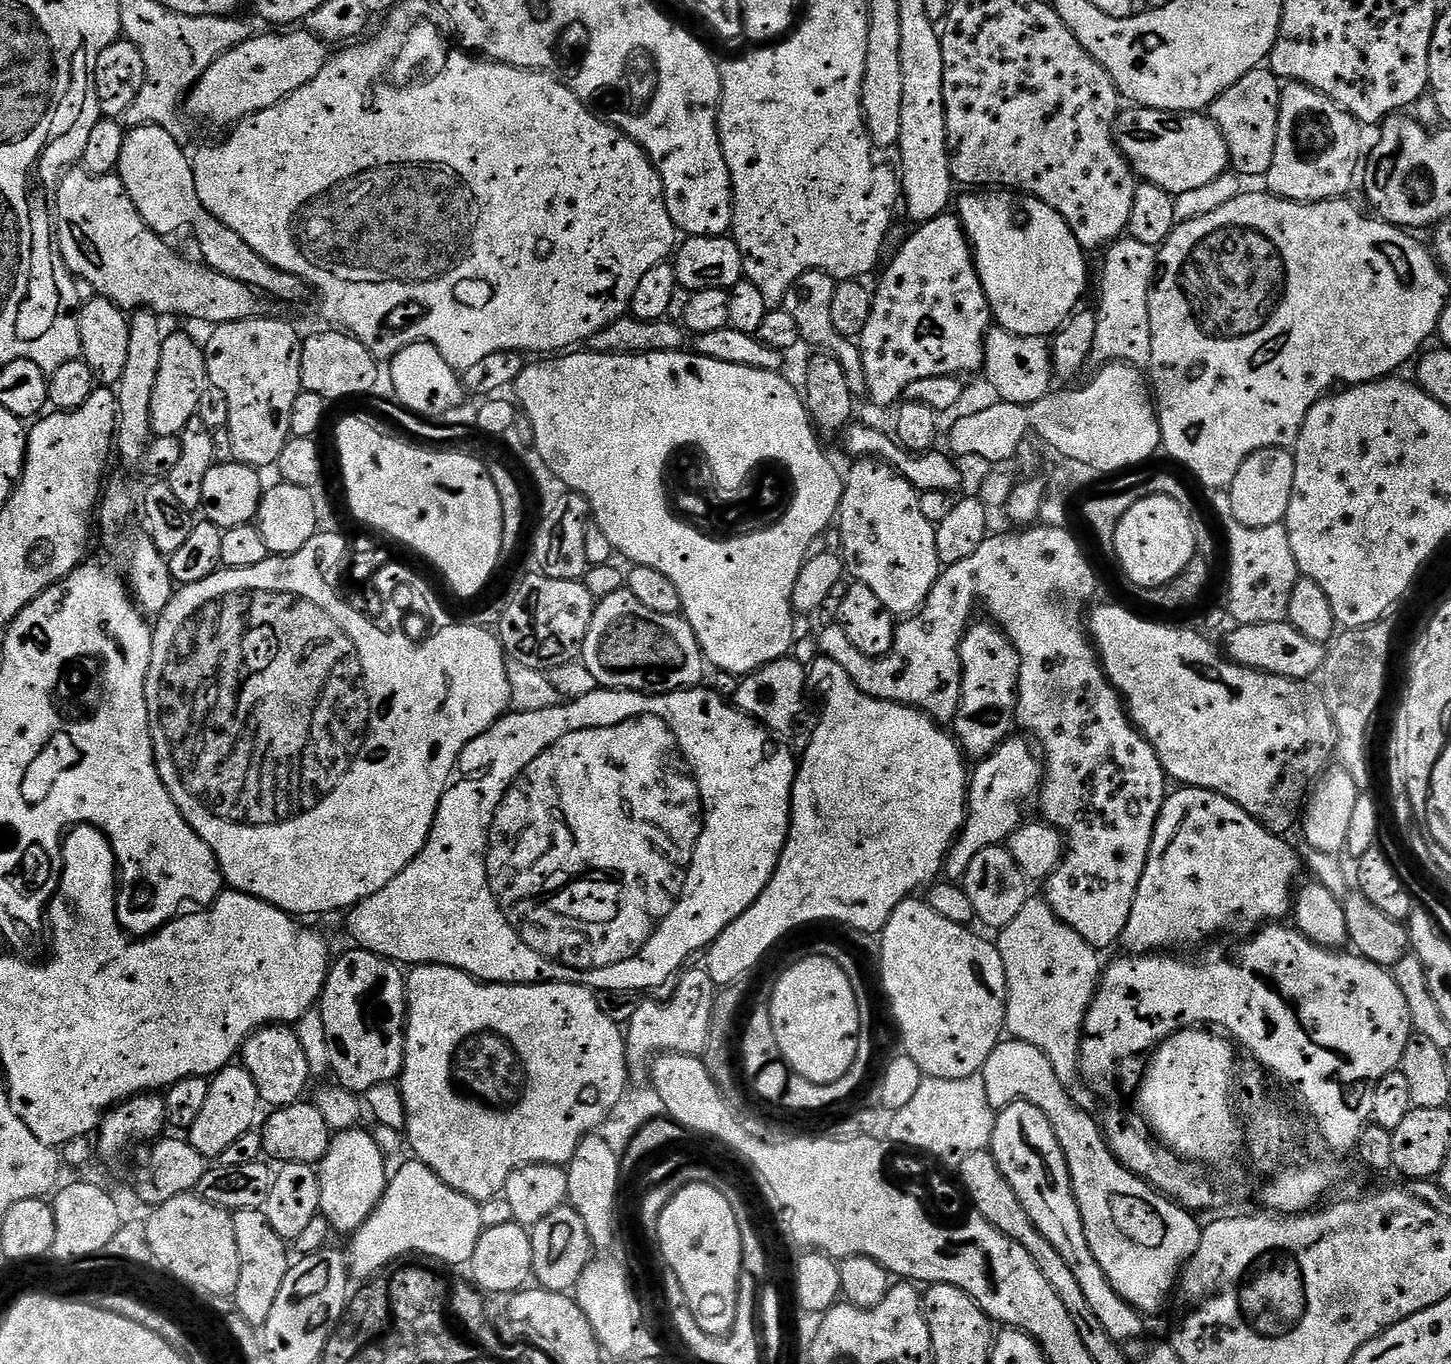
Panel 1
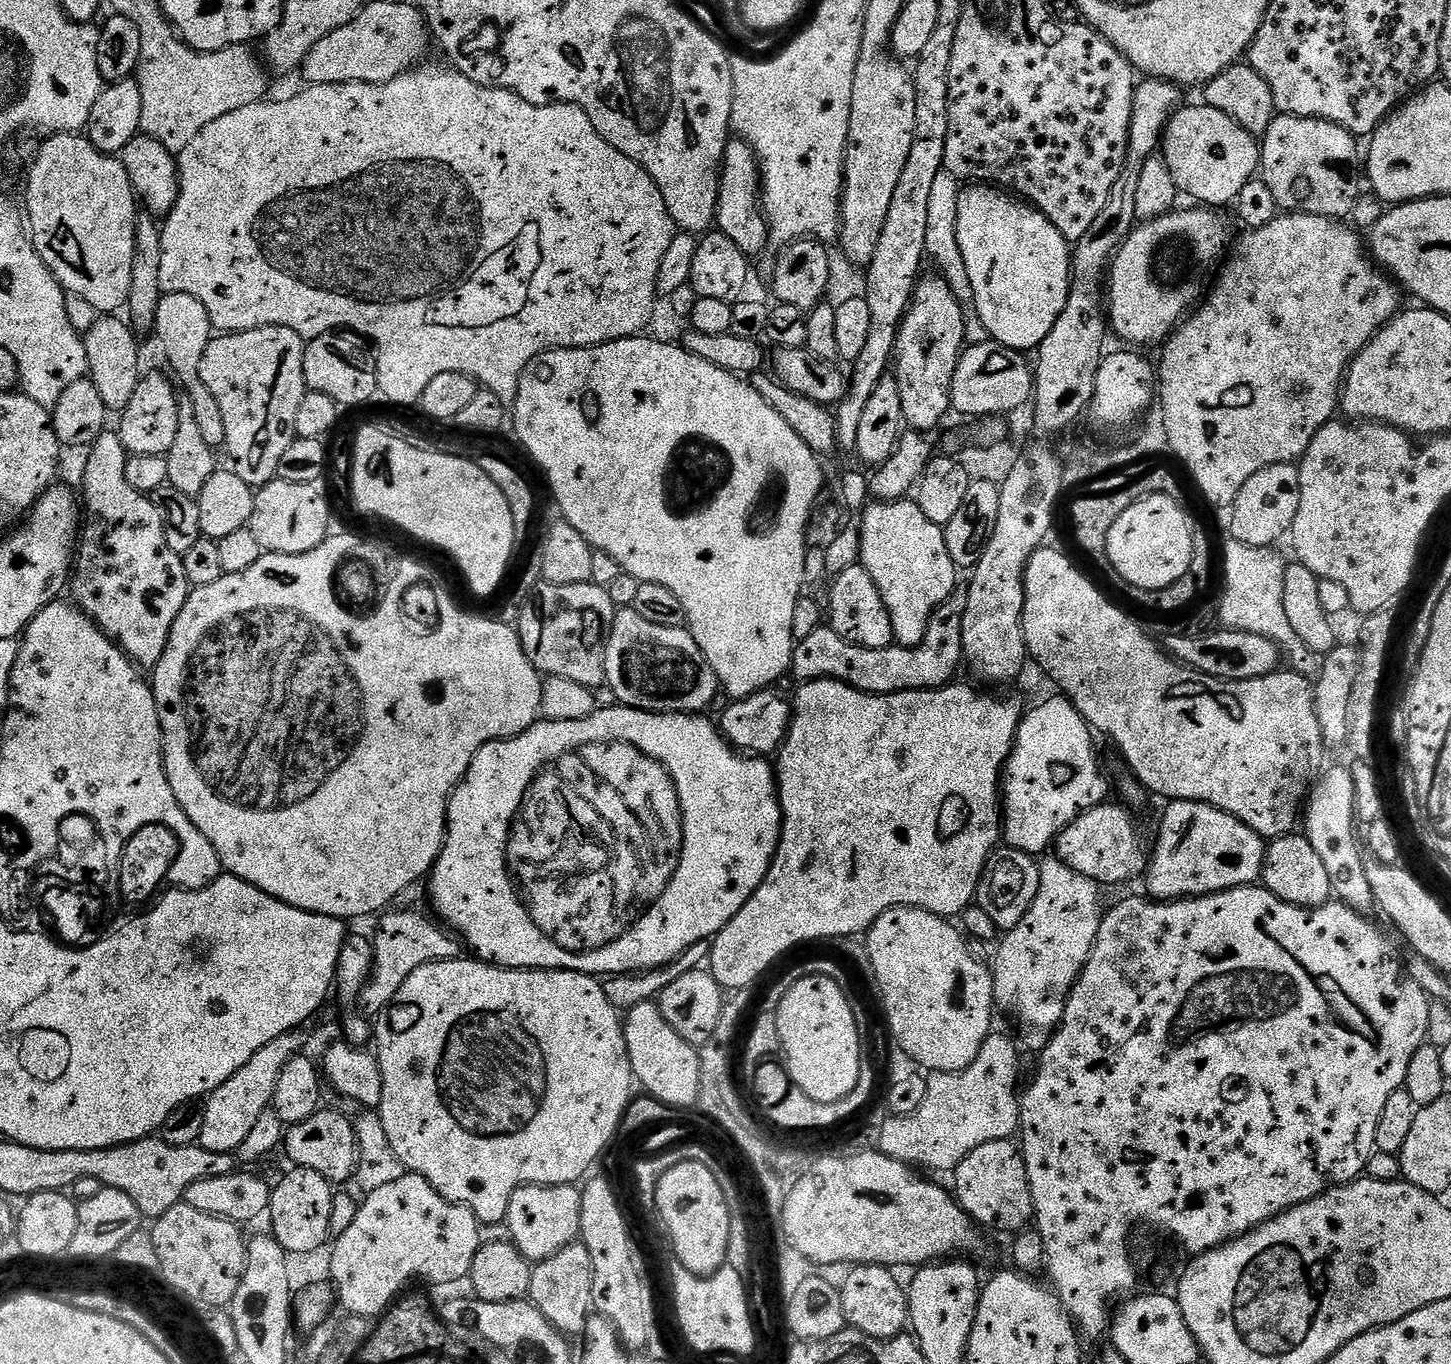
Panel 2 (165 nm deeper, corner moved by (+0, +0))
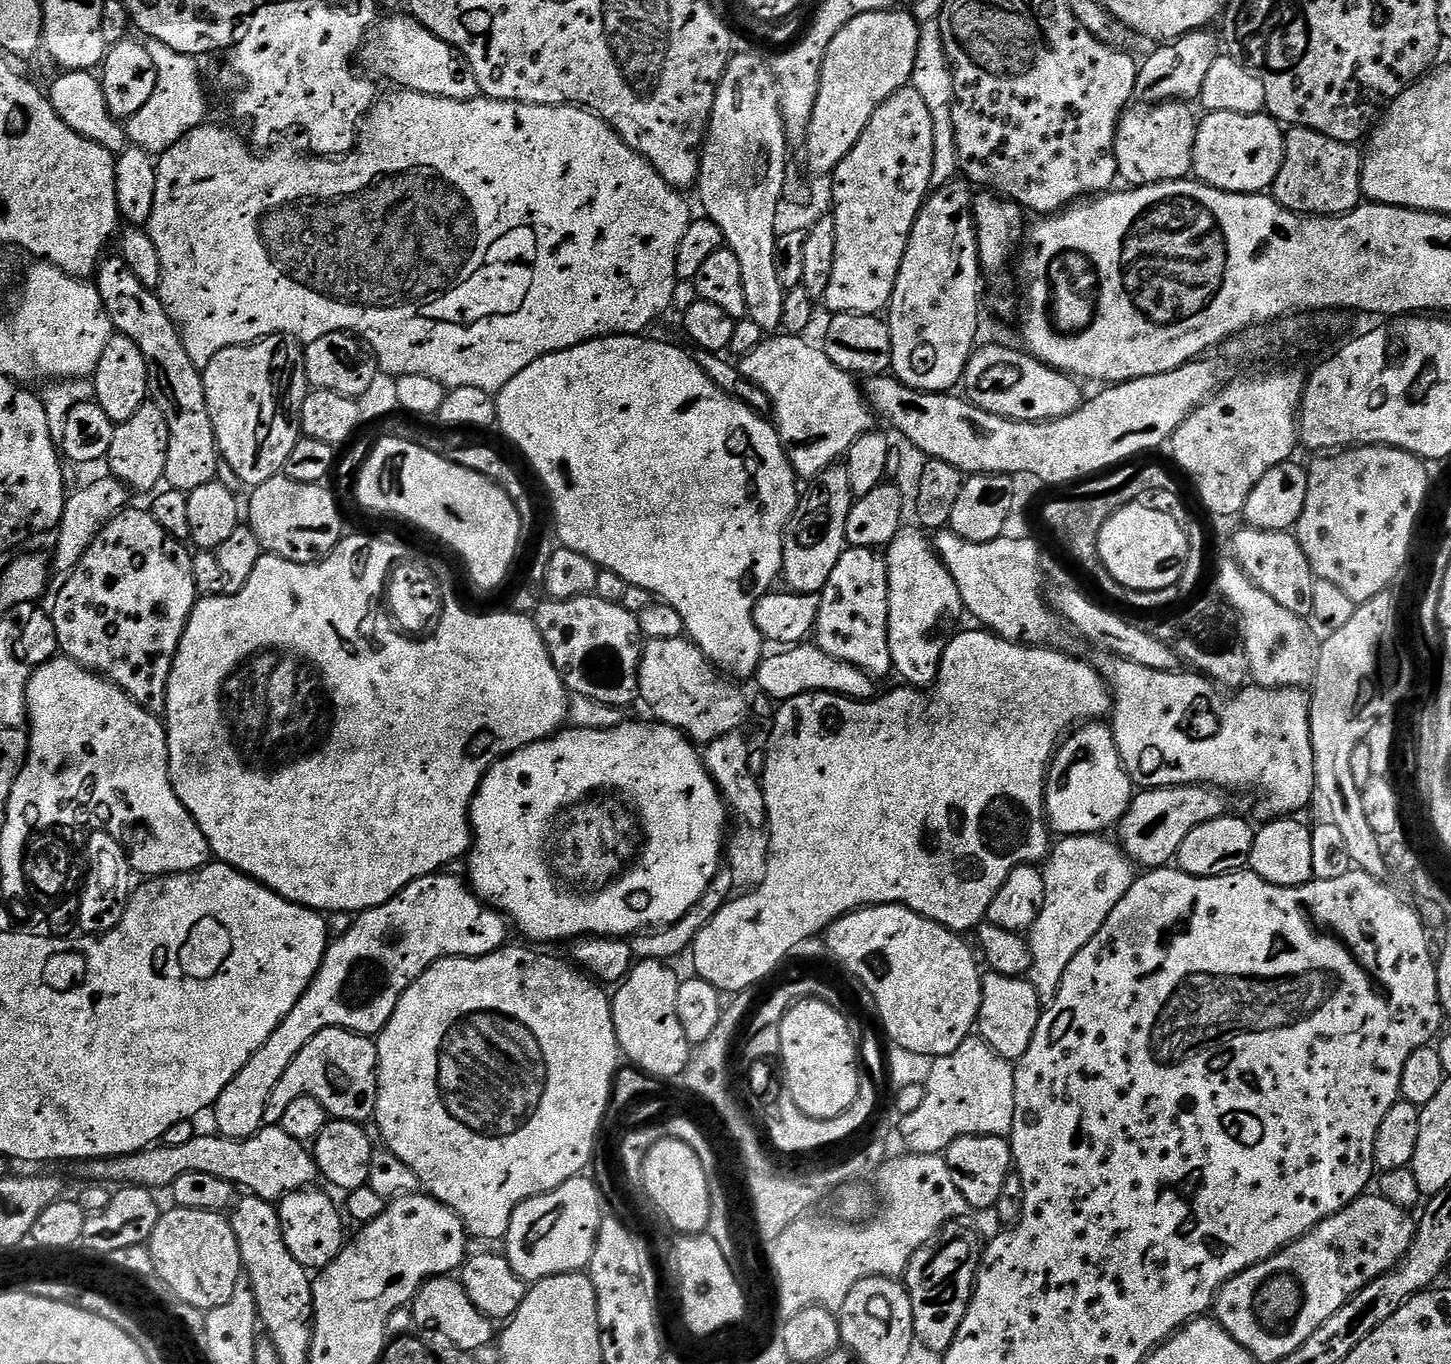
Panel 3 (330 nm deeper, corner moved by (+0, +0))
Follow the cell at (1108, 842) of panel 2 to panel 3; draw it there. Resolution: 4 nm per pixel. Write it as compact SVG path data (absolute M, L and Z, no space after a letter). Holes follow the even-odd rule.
M1203 784L1149 788L1140 790L1132 797L1132 804L1118 825L1118 843L1133 865L1144 870L1171 865L1176 859L1186 834L1202 822L1216 820L1229 811L1228 800L1223 791Z

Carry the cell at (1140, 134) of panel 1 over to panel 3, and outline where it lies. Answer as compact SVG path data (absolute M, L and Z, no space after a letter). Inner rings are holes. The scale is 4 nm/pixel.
M1264 112L1201 115L1196 126L1196 140L1192 144L1195 179L1223 192L1267 193L1282 166L1285 135L1280 121Z

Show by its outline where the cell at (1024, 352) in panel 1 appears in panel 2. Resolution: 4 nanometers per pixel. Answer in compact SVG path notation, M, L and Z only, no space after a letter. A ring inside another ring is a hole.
M942 171L938 178L934 178L928 213L926 221L926 253L936 263L935 268L939 275L944 277L945 282L950 286L954 298L964 311L964 330L969 345L981 343L986 333L984 323L976 312L974 302L974 286L970 286L970 274L966 271L966 258L962 258L962 250L958 246L958 198L960 197L961 181L956 179L954 174Z

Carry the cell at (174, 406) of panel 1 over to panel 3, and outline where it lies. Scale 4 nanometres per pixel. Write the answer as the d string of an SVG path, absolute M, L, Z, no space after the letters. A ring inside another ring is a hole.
M146 402L138 414L134 414L134 418L126 418L126 422L116 425L114 442L106 457L107 471L117 476L129 489L148 492L156 483L164 480L169 450L170 426L166 422L166 414L162 414L155 402Z

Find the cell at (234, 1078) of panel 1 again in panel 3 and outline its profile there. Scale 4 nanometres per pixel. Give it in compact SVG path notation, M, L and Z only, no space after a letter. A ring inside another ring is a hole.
M448 874L423 876L414 882L410 882L410 886L402 889L390 902L386 902L377 908L372 908L368 912L359 913L359 915L353 919L350 930L346 930L346 934L335 937L335 939L329 943L322 966L318 970L314 982L310 982L306 994L302 994L302 998L298 998L298 1006L294 1006L294 1010L290 1010L290 1014L286 1014L282 1026L278 1026L278 1030L274 1030L274 1034L270 1034L270 1038L266 1038L266 1046L262 1046L262 1050L258 1050L258 1054L254 1054L254 1058L250 1058L250 1062L246 1062L246 1066L242 1066L242 1070L238 1070L238 1074L234 1074L230 1086L226 1086L226 1090L222 1090L222 1094L216 1100L214 1105L214 1113L216 1112L215 1131L219 1133L219 1135L225 1136L226 1138L234 1138L235 1140L245 1140L265 1127L264 1115L266 1114L266 1102L270 1099L270 1094L274 1094L274 1085L278 1083L278 1078L282 1078L282 1074L286 1074L286 1066L290 1066L290 1062L294 1062L294 1058L298 1058L302 1046L306 1046L306 1042L310 1042L310 1038L314 1038L322 1030L326 1030L327 1028L346 1028L350 1032L358 1032L362 1036L375 1038L379 1036L380 1032L386 1026L386 1022L390 1022L390 1014L394 1014L394 1006L398 1006L402 994L406 994L408 987L434 962L445 960L448 956L489 956L491 952L498 952L509 943L508 928L510 932L510 921L508 917L505 916L504 913L498 912L496 909L484 903L484 901L472 891L467 879L460 877L459 880L456 876L444 875Z

